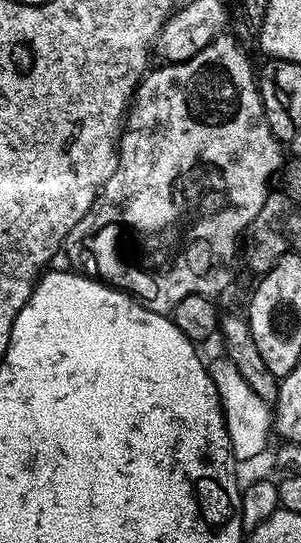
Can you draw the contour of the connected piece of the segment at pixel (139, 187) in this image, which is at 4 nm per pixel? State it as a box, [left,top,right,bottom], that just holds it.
[75,33,285,315]

